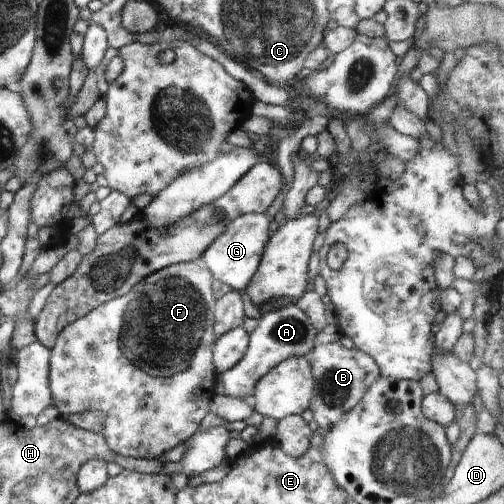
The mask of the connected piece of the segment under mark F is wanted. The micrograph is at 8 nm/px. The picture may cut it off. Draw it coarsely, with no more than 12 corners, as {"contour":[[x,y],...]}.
{"contour":[[212,273],[149,274],[60,332],[53,406],[159,459],[211,412]]}

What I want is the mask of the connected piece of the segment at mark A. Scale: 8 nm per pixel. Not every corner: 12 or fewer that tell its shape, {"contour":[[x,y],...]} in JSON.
{"contour":[[297,305],[259,319],[240,362],[220,374],[225,395],[255,403],[256,383],[308,357],[317,335]]}

